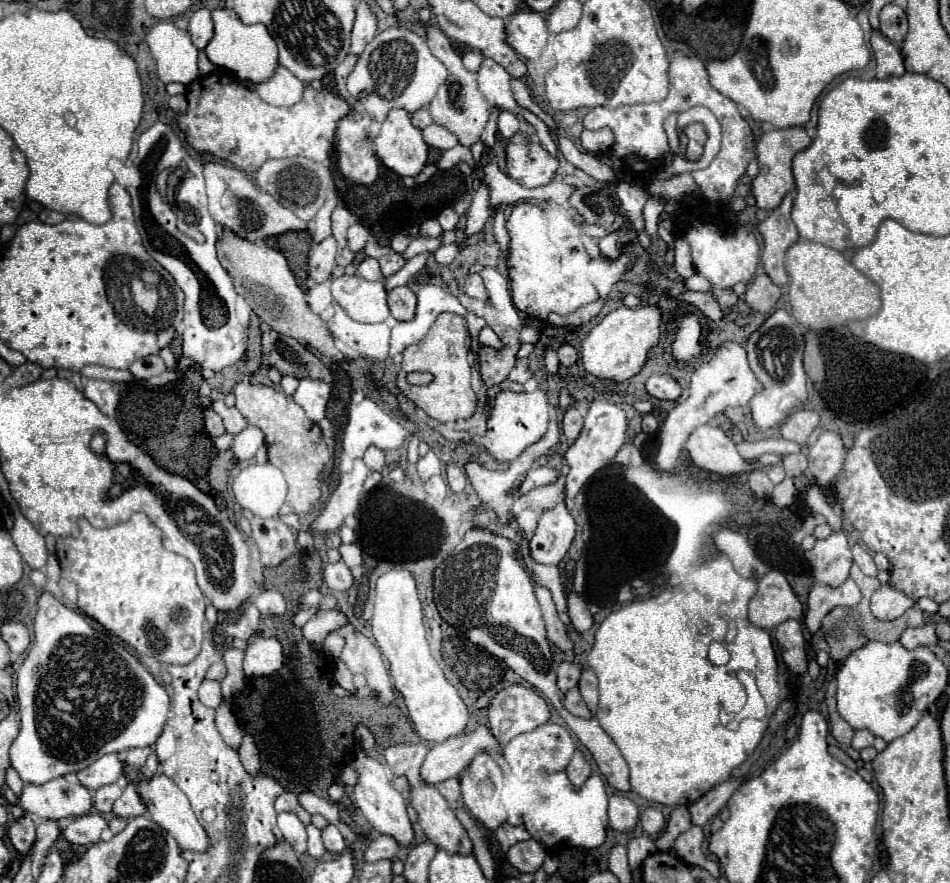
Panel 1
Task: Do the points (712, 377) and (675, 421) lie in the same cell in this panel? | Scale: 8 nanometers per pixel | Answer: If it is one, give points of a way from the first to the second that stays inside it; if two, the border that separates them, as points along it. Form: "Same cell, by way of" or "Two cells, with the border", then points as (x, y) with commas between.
Same cell, by way of (695, 401)

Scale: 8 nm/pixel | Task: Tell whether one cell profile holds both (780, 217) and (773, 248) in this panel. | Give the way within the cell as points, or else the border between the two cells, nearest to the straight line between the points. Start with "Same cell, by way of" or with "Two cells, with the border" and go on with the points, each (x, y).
Same cell, by way of (775, 233)

